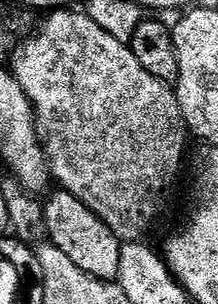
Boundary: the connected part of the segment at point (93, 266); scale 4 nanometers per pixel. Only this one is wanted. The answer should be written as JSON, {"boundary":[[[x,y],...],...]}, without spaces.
{"boundary":[[[56,190],[56,193],[46,200],[44,210],[50,243],[62,250],[62,254],[66,254],[66,258],[70,258],[70,262],[74,262],[78,270],[86,270],[86,274],[109,282],[119,277],[122,242],[112,233],[110,226],[106,226],[106,222],[102,222],[102,218],[98,218],[98,214],[90,210],[90,206],[74,198],[74,194]]]}

